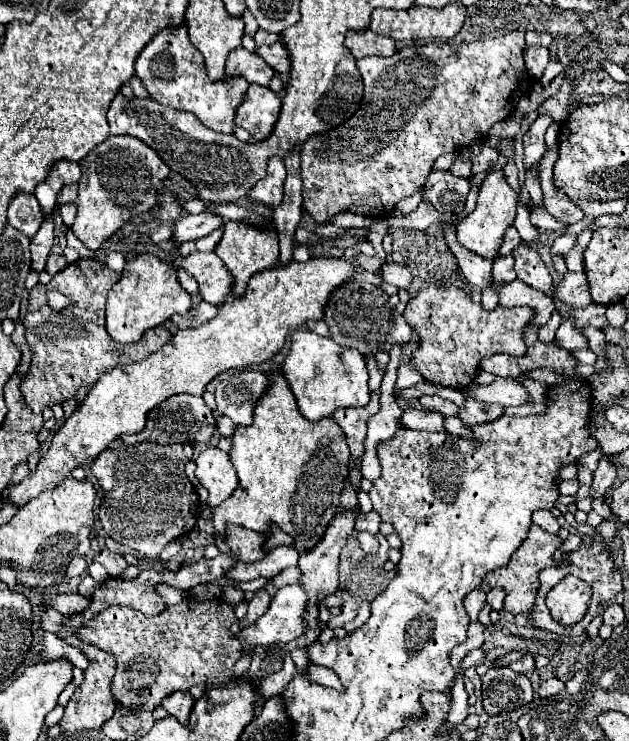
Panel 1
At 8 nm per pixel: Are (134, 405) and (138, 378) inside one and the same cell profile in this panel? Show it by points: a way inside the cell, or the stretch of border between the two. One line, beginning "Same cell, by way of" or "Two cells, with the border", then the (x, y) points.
Same cell, by way of (140, 392)

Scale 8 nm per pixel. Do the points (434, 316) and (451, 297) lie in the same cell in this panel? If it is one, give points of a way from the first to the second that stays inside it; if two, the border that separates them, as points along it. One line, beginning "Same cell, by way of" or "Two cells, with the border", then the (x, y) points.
Same cell, by way of (445, 310)

